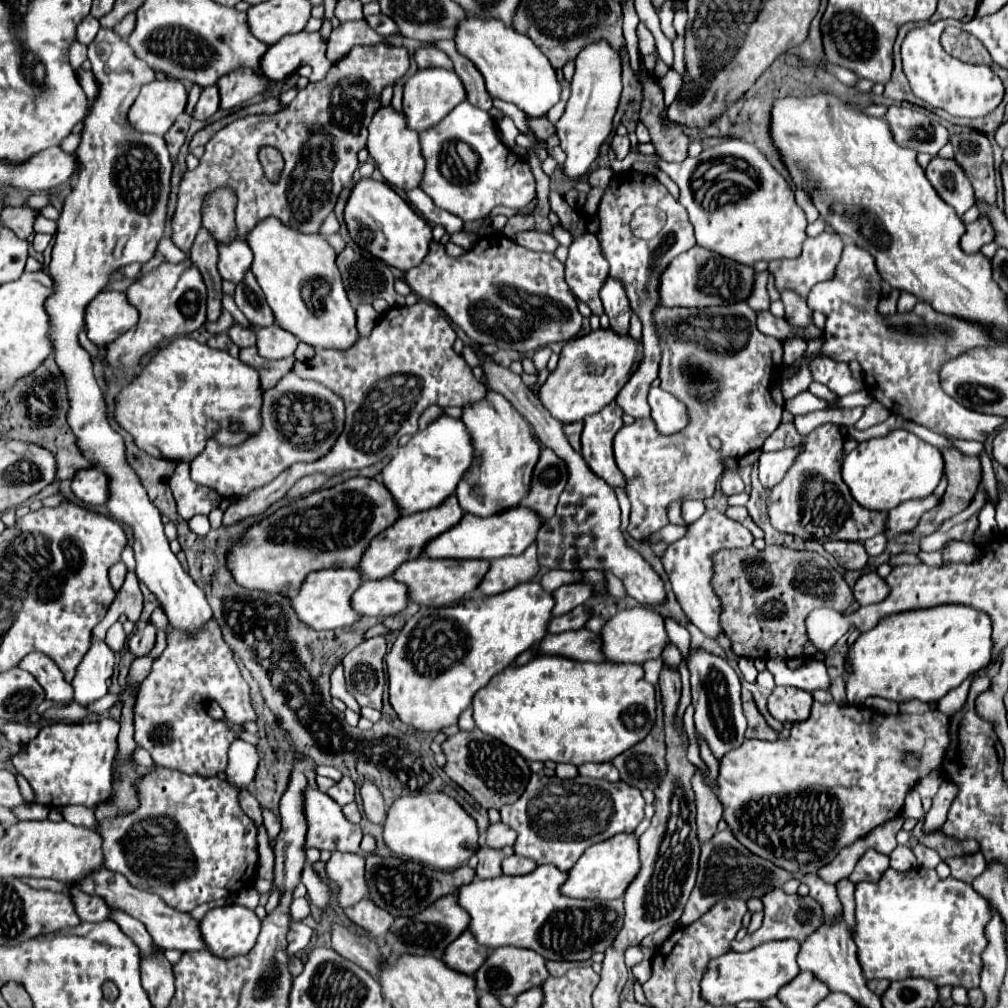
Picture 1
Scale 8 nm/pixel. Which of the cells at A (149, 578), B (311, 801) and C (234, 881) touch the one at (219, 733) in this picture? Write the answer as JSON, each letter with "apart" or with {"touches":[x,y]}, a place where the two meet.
{"A":{"touches":[186,630]},"B":"apart","C":{"touches":[186,772]}}

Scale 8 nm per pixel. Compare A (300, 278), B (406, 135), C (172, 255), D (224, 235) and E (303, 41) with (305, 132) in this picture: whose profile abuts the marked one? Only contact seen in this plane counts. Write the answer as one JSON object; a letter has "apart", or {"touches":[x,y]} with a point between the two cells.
{"A":{"touches":[282,223]},"B":{"touches":[369,123]},"C":{"touches":[177,246]},"D":{"touches":[234,204]},"E":{"touches":[324,76]}}

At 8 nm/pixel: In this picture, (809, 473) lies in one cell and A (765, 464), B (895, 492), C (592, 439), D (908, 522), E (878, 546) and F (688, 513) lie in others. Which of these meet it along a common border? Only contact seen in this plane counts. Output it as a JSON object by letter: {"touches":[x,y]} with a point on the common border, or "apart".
{"A":{"touches":[790,464]},"B":{"touches":[852,494]},"C":"apart","D":{"touches":[886,522]},"E":{"touches":[872,537]},"F":"apart"}

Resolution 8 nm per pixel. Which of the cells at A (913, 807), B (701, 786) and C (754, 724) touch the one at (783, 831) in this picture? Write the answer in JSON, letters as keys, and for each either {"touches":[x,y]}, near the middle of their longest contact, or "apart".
{"A":{"touches":[904,803]},"B":{"touches":[719,801]},"C":{"touches":[762,739]}}

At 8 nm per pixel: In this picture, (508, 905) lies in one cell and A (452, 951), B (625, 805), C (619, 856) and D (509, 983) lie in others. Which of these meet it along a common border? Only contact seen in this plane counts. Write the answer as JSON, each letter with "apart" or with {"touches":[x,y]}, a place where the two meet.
{"A":{"touches":[477,941]},"B":{"touches":[553,866]},"C":{"touches":[583,898]},"D":{"touches":[523,948]}}

